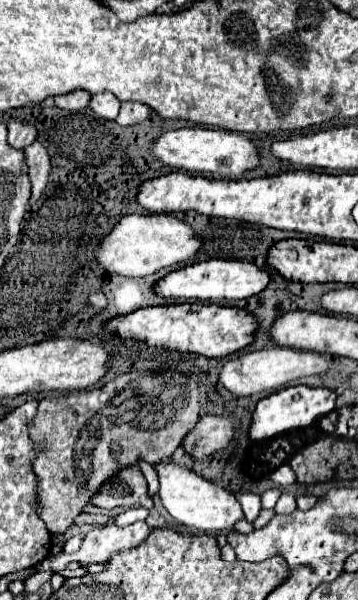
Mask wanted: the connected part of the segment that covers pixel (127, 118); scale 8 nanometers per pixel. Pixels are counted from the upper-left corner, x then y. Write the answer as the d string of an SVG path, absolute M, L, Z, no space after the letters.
M122 103L120 115L116 117L116 123L118 125L142 123L146 119L146 111L150 111L150 107L146 107L144 103Z

